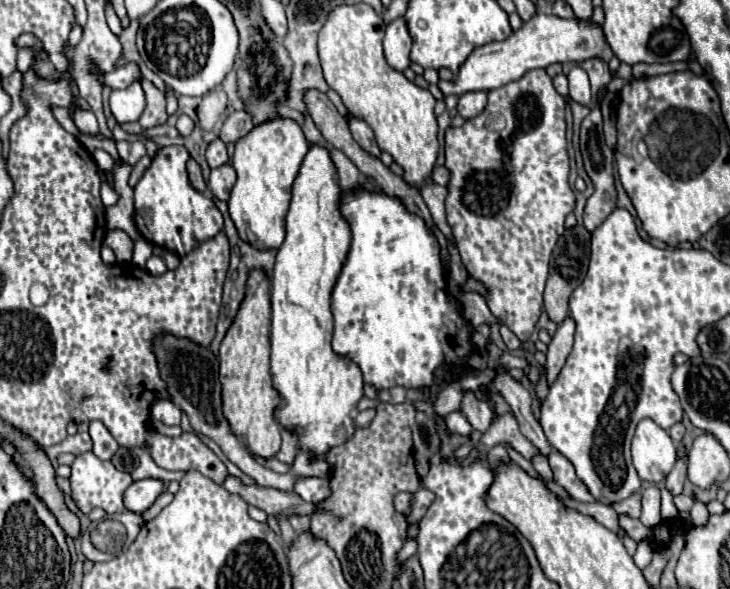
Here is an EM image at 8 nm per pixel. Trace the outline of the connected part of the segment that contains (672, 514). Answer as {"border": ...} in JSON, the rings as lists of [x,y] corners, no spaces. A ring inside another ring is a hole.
{"border":[[[663,487],[661,492],[661,517],[665,519],[676,518],[678,516],[678,510],[673,503],[673,497],[671,493]]]}

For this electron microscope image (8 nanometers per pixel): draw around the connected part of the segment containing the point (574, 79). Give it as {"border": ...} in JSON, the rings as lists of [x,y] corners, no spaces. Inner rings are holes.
{"border":[[[573,66],[569,72],[569,96],[579,104],[591,104],[591,88],[587,72],[581,66]]]}

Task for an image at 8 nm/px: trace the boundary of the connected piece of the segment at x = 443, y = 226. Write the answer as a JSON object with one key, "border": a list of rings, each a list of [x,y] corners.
{"border":[[[429,182],[429,184],[425,184],[421,188],[421,196],[423,196],[423,200],[425,200],[425,204],[427,204],[427,208],[429,208],[433,220],[435,220],[435,224],[439,228],[439,232],[447,240],[453,238],[451,228],[449,228],[449,224],[445,220],[445,196],[447,196],[447,188],[445,186],[439,186],[435,182]]]}

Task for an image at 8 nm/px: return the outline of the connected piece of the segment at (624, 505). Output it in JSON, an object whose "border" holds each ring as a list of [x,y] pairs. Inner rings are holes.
{"border":[[[637,490],[635,494],[631,494],[629,498],[621,500],[621,502],[615,502],[611,504],[615,508],[617,514],[629,514],[633,518],[639,518],[641,516],[641,490]]]}

